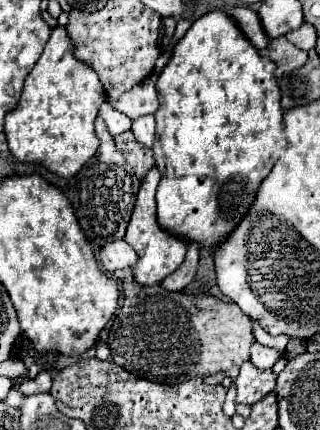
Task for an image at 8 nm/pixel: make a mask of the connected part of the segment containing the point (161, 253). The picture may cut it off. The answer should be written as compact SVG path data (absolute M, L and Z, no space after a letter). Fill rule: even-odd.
M151 168L149 174L143 178L141 182L141 190L137 194L135 200L135 208L125 232L125 240L135 248L139 260L133 266L133 276L139 284L159 284L167 274L175 272L179 268L179 264L185 258L185 248L187 242L167 234L159 224L157 224L157 216L155 216L155 190L157 190L161 176L157 168Z

